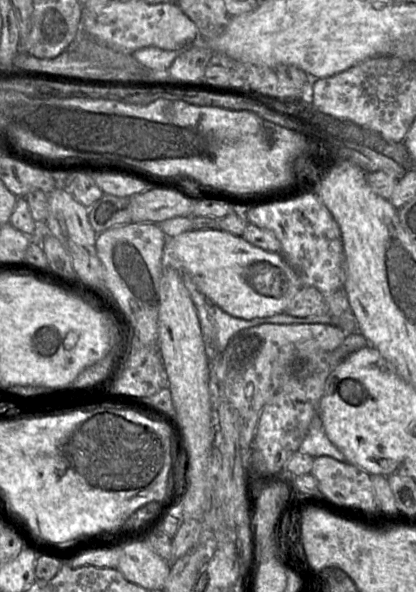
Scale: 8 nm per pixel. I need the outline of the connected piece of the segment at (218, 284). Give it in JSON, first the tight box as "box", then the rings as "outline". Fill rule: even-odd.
{"box":[165,230,302,320],"outline":[[[191,230],[167,238],[165,265],[186,272],[211,302],[243,320],[284,313],[302,287],[297,274],[280,253],[264,251],[242,237],[221,230]]]}

